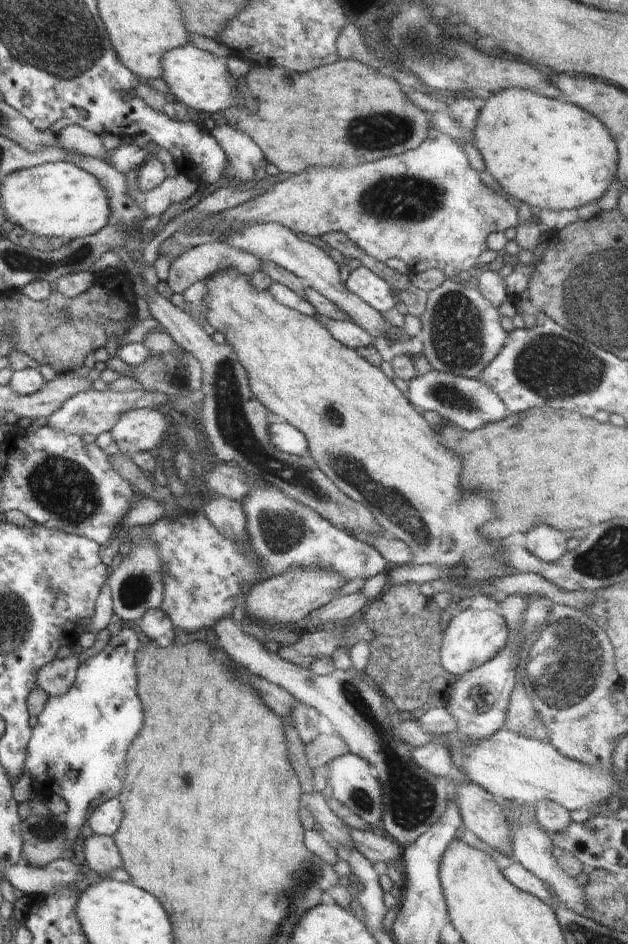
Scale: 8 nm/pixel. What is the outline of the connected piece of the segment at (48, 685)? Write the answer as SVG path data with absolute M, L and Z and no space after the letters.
M77 642L72 649L75 654L56 660L54 664L48 664L39 672L39 687L49 697L64 696L74 684L75 671L79 667L78 656L82 648Z

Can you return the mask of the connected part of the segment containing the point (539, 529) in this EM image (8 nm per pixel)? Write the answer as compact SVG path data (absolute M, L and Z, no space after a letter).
M538 524L524 536L524 542L520 543L536 558L551 563L562 560L562 556L568 552L567 539L565 533L544 524Z

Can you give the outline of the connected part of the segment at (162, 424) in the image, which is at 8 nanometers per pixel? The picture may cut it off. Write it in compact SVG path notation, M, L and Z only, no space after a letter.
M134 409L120 417L110 434L120 453L136 456L136 452L159 454L169 431L170 419L158 409Z

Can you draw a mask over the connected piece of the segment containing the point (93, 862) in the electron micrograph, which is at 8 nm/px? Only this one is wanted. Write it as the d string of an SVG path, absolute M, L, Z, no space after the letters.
M93 835L85 839L84 845L85 868L96 872L100 879L123 866L122 854L110 836Z

